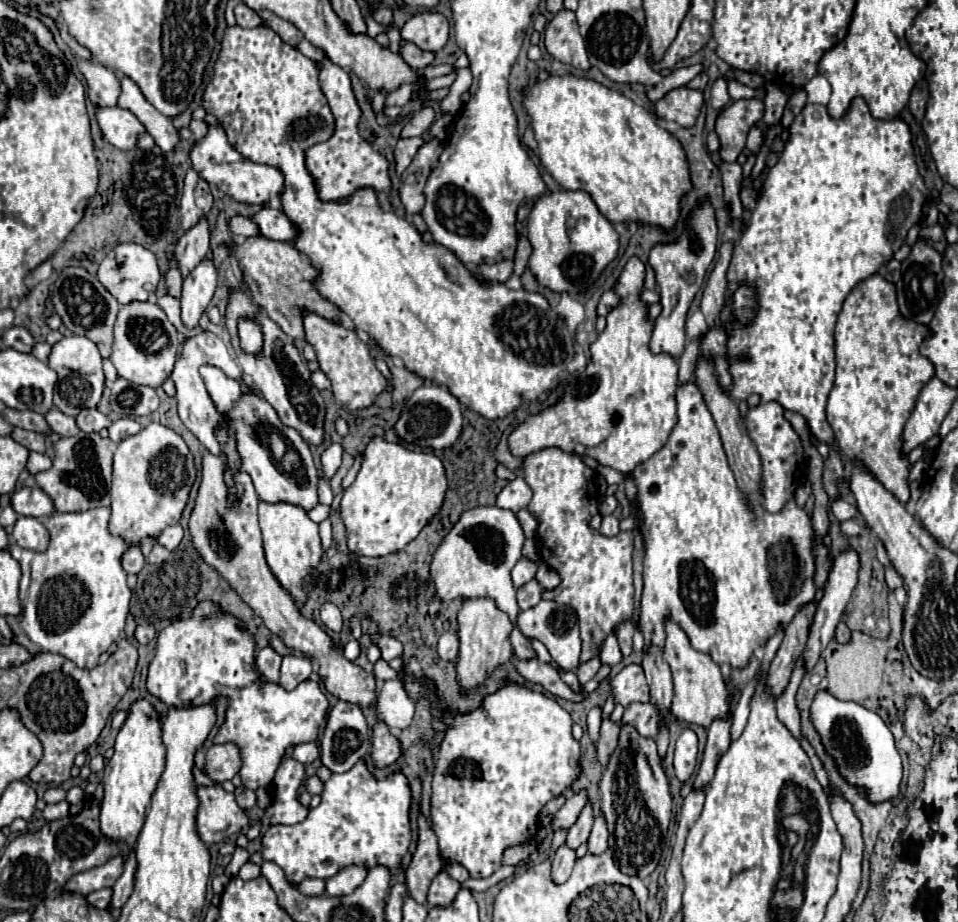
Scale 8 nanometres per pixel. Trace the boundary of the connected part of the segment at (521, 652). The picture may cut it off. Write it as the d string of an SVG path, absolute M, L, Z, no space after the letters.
M517 627L511 631L511 645L513 645L513 651L515 651L517 659L521 659L521 661L537 659L537 653L533 651L531 641L529 641Z

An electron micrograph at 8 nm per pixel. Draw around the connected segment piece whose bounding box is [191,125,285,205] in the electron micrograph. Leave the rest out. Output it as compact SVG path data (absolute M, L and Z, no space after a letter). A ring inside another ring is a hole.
M209 127L209 133L205 139L197 141L191 149L191 161L193 169L199 171L199 175L211 183L217 185L219 191L225 195L231 195L239 203L249 205L267 205L273 197L281 197L285 191L285 177L279 167L273 165L261 165L253 163L251 159L245 159L229 141L223 131L223 127Z

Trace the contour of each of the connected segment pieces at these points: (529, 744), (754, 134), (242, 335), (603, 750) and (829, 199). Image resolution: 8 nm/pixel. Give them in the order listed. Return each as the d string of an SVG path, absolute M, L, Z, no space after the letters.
M505 681L495 693L489 693L483 697L483 703L469 711L469 713L457 713L449 707L443 709L441 713L441 721L445 723L445 735L443 735L443 741L439 745L439 751L437 751L437 763L435 763L435 771L433 771L433 793L431 793L431 827L439 839L439 853L441 857L445 857L447 861L451 863L459 863L463 865L473 879L479 879L479 877L489 877L493 871L499 869L501 865L501 859L503 859L503 851L509 849L509 847L515 847L515 845L523 845L523 843L529 843L531 839L537 837L537 831L539 831L539 815L541 815L541 809L545 807L547 801L551 801L553 797L559 797L567 787L573 785L573 781L579 777L581 773L581 747L579 743L573 739L571 735L571 717L569 713L559 707L553 699L545 697L543 693L535 693L519 683L513 683L513 681Z
M753 127L751 133L749 133L749 137L747 137L747 149L757 153L757 151L761 149L761 141L763 141L763 133L761 133L761 129L759 129L759 127Z
M239 317L237 321L237 337L241 343L241 351L249 355L261 355L263 351L263 331L259 321L251 317Z
M609 717L603 719L601 731L599 731L599 741L597 741L597 753L599 753L601 765L607 763L609 751L613 751L613 747L617 745L617 731L619 731L617 723L613 723Z
M855 97L851 101L851 107L847 109L847 113L841 119L833 119L827 113L825 105L805 105L801 109L801 113L795 117L795 121L789 127L789 139L785 143L783 155L777 161L777 165L769 171L767 181L763 185L763 195L757 201L757 207L751 213L751 219L747 221L745 233L741 235L739 245L735 245L735 253L727 271L727 281L729 281L729 291L727 291L727 305L729 305L729 295L737 289L737 285L741 281L747 281L751 287L755 287L757 291L757 299L759 299L759 309L757 309L757 317L751 325L741 327L739 323L729 323L729 309L725 307L721 313L721 321L727 323L729 327L729 353L731 353L731 375L733 375L733 399L747 399L749 395L759 395L761 403L779 403L781 407L795 411L799 415L805 417L811 435L819 441L825 443L829 447L833 447L837 453L841 453L837 439L833 435L831 425L827 423L825 417L825 405L827 405L827 397L829 391L833 387L833 379L835 379L835 353L833 353L833 329L837 323L837 315L843 307L843 301L847 299L847 295L853 291L853 287L865 279L869 279L871 275L879 273L891 259L893 253L905 243L907 233L913 225L917 225L923 219L923 205L927 203L929 197L929 189L925 185L925 179L921 177L917 163L915 163L915 151L913 151L913 143L911 143L911 129L909 125L901 119L889 119L889 121L881 121L875 119L869 113L867 103L863 101L863 97Z

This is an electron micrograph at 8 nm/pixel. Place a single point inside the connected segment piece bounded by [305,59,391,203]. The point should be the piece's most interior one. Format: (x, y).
(344, 164)

